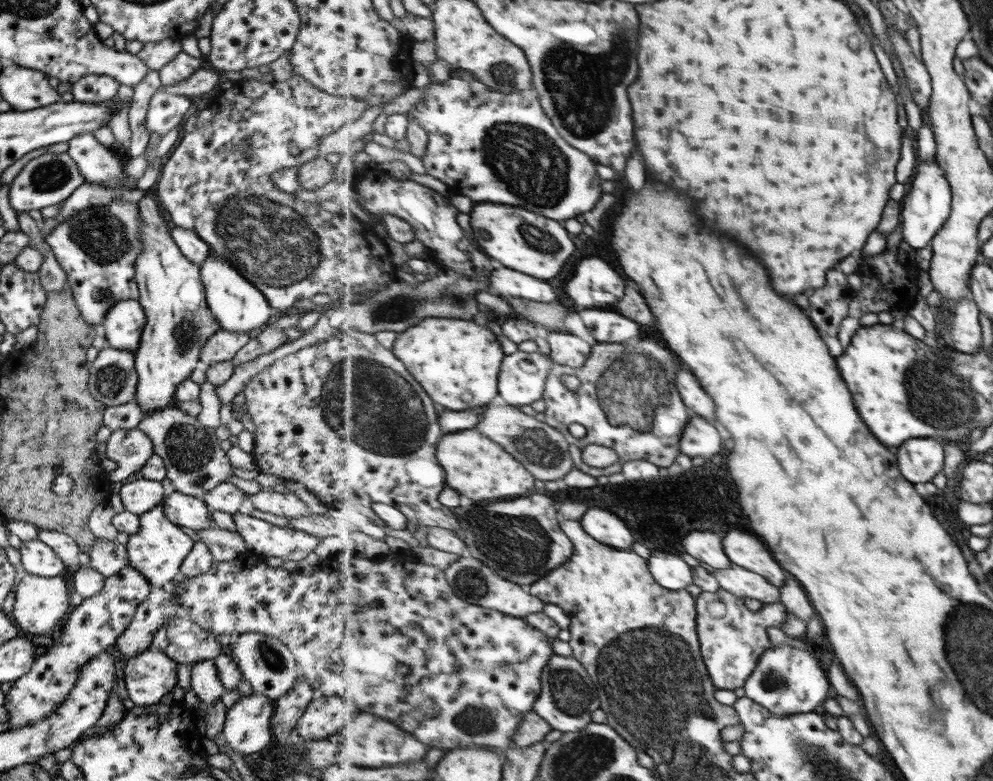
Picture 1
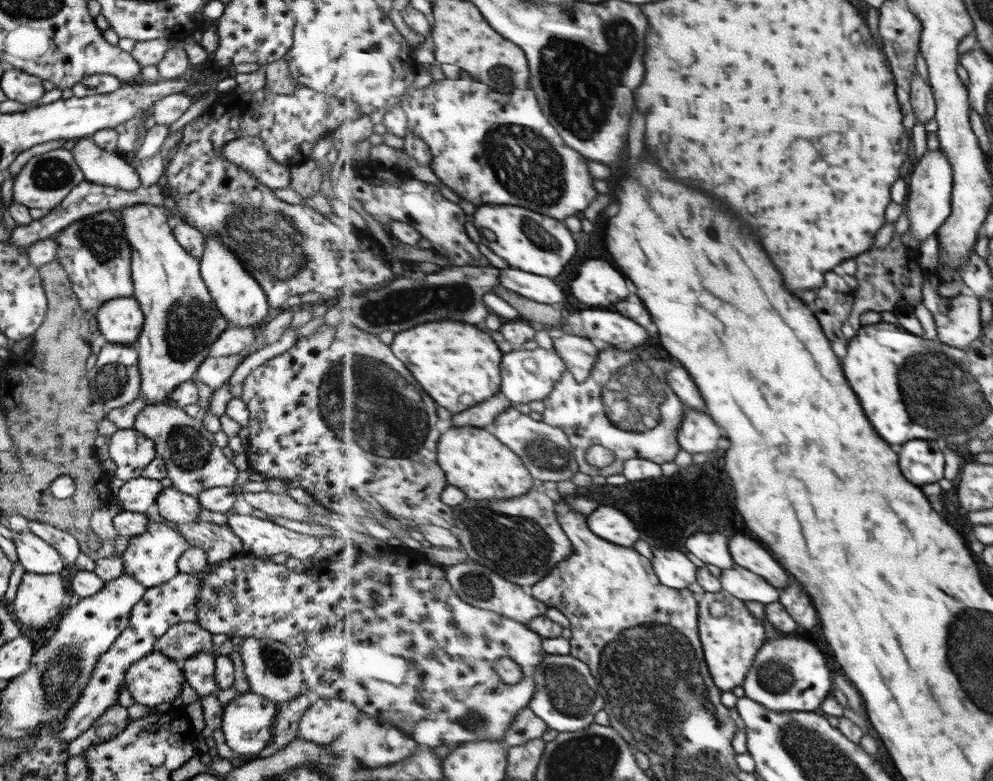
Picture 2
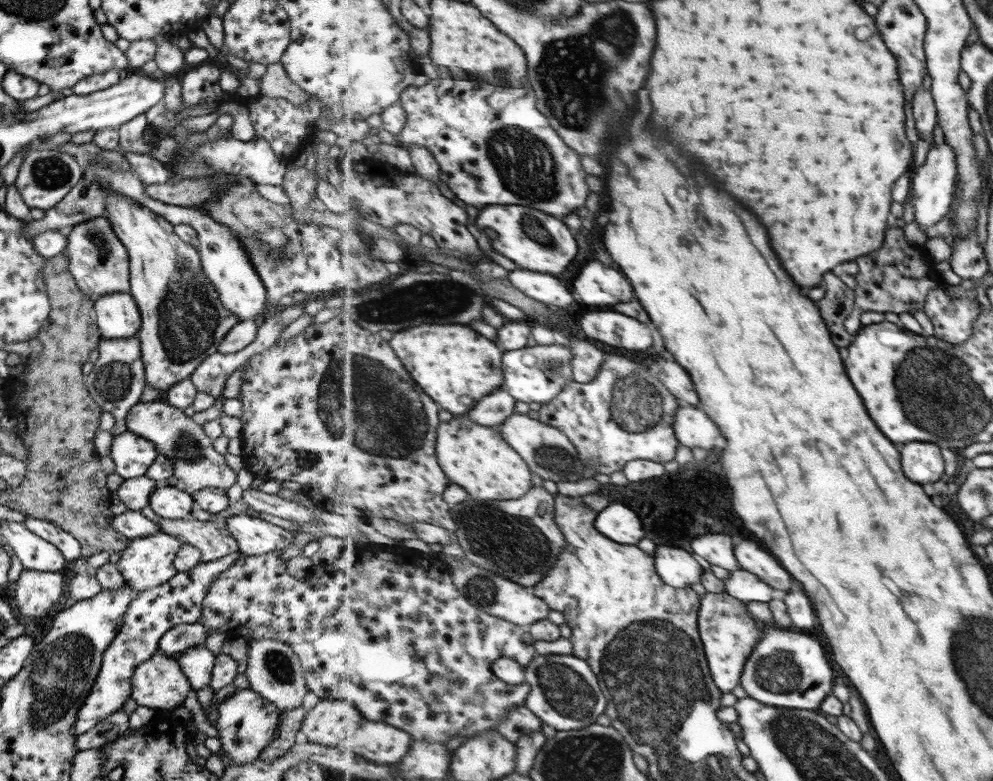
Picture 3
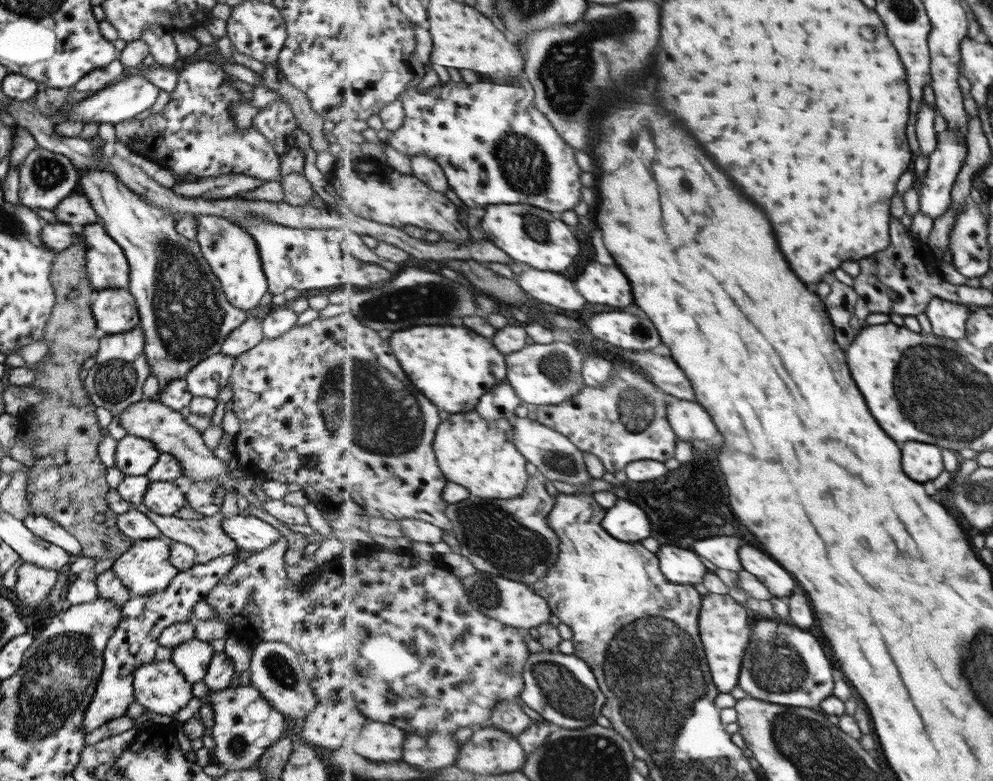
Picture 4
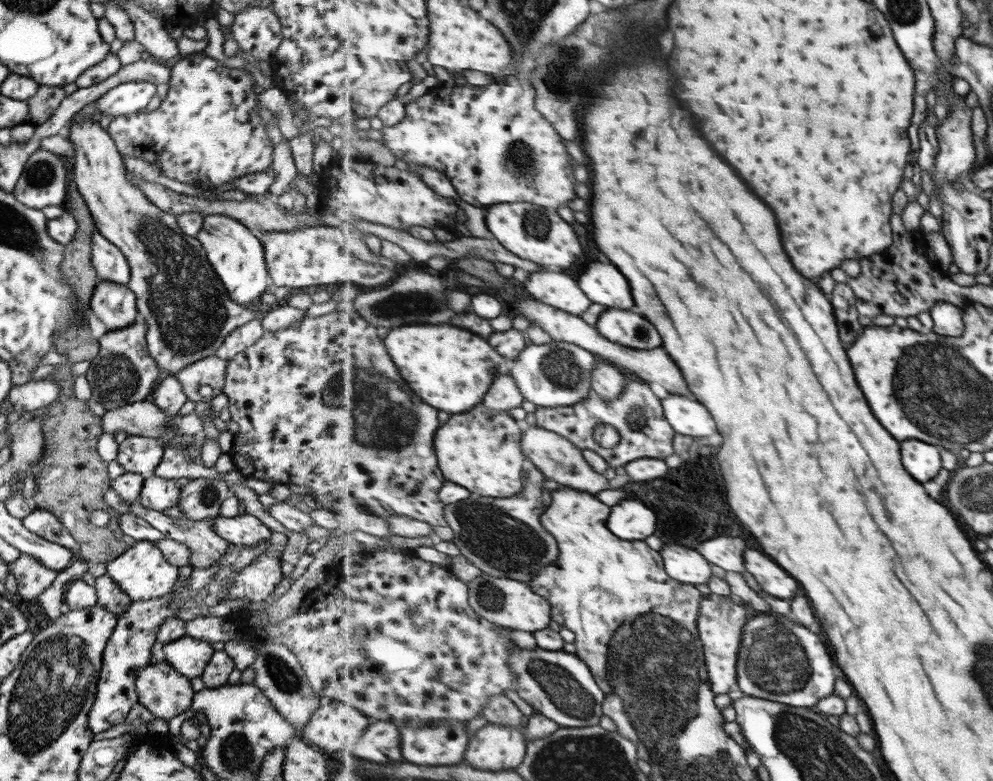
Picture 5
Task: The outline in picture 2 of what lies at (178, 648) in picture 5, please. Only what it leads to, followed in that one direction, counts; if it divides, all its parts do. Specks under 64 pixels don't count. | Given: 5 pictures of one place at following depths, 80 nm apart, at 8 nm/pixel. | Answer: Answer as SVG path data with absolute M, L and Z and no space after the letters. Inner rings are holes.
M199 651L180 661L184 680L199 698L218 690L214 681L214 657L211 653Z

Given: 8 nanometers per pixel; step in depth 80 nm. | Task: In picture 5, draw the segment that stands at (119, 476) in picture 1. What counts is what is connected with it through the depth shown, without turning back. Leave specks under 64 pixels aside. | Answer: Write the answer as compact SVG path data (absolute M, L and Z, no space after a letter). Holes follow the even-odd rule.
M127 435L118 445L115 460L125 472L145 479L153 475L163 451L162 442L157 439Z

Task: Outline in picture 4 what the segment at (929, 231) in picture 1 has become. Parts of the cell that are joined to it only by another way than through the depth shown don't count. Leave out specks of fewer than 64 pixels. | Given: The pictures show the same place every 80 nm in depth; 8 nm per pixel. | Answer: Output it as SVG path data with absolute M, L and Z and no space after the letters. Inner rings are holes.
M945 130L938 134L938 147L928 157L928 168L925 172L925 178L919 181L921 186L919 195L919 206L923 214L930 219L941 218L952 208L952 190L958 174L962 171L969 154L966 138L953 130Z

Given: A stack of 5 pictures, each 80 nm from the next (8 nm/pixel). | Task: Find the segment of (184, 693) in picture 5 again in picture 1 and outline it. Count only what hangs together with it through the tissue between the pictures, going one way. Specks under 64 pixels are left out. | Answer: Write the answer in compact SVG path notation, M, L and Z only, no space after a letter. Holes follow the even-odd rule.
M145 649L141 654L137 653L133 658L125 661L123 667L123 680L128 698L134 705L149 707L159 704L161 696L165 696L175 686L176 662L167 658L162 651Z

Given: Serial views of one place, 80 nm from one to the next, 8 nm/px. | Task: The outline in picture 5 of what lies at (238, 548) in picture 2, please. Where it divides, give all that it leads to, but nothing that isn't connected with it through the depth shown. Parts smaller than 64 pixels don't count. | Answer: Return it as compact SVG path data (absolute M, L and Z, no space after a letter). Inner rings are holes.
M136 500L133 502L126 502L129 505L127 508L127 513L133 516L137 516L141 519L144 519L145 522L149 523L157 531L161 532L164 539L173 540L174 542L179 542L187 549L189 549L189 562L188 564L192 568L207 568L216 562L216 560L225 552L229 543L222 540L221 537L213 533L212 523L213 520L205 519L201 521L189 521L181 518L169 518L169 516L163 516L161 512L153 511L143 506Z

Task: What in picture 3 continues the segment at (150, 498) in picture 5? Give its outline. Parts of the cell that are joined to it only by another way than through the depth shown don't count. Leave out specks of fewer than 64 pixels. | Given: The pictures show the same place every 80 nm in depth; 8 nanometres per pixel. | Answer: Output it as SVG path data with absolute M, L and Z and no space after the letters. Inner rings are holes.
M157 483L149 496L148 506L160 518L185 520L190 518L193 499L178 486Z

